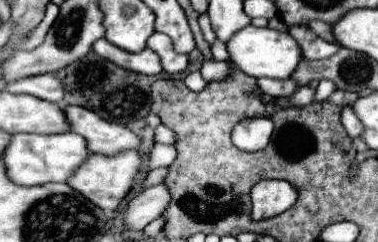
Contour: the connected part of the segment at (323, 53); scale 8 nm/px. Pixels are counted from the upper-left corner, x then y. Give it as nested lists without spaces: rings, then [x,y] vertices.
[[[290,27],[290,35],[298,41],[302,55],[306,59],[326,59],[326,57],[332,57],[340,49],[336,43],[328,43],[328,41],[320,39],[308,27]]]

